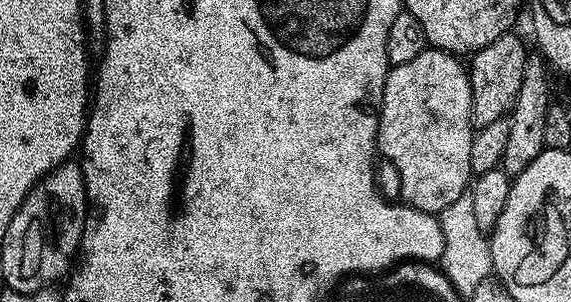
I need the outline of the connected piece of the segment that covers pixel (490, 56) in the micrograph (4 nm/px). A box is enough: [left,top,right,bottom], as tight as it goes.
[468,31,528,129]

